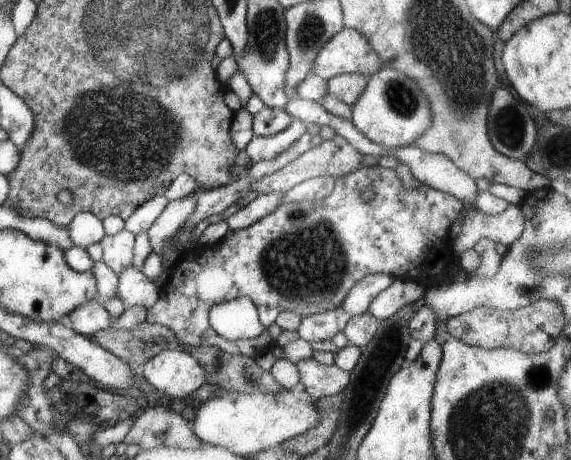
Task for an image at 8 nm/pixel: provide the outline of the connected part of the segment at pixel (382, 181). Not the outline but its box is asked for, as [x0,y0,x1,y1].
[145,165,469,360]

